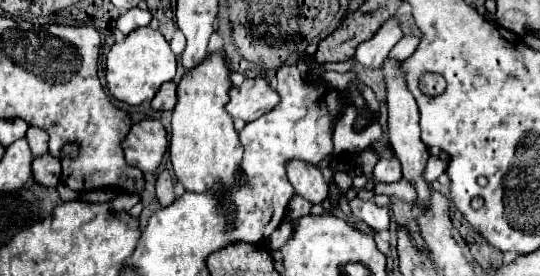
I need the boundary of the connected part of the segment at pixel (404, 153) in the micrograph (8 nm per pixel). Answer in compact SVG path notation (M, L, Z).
M384 58L382 80L386 86L386 102L388 102L388 140L390 140L390 146L392 146L394 154L398 156L398 160L402 162L404 178L408 178L410 182L416 184L418 200L426 204L430 198L430 184L426 184L422 180L422 170L424 170L430 154L428 154L428 148L420 140L418 106L416 106L416 100L414 100L414 96L410 96L410 90L406 86L406 72L402 70L402 62L398 62L394 58Z

